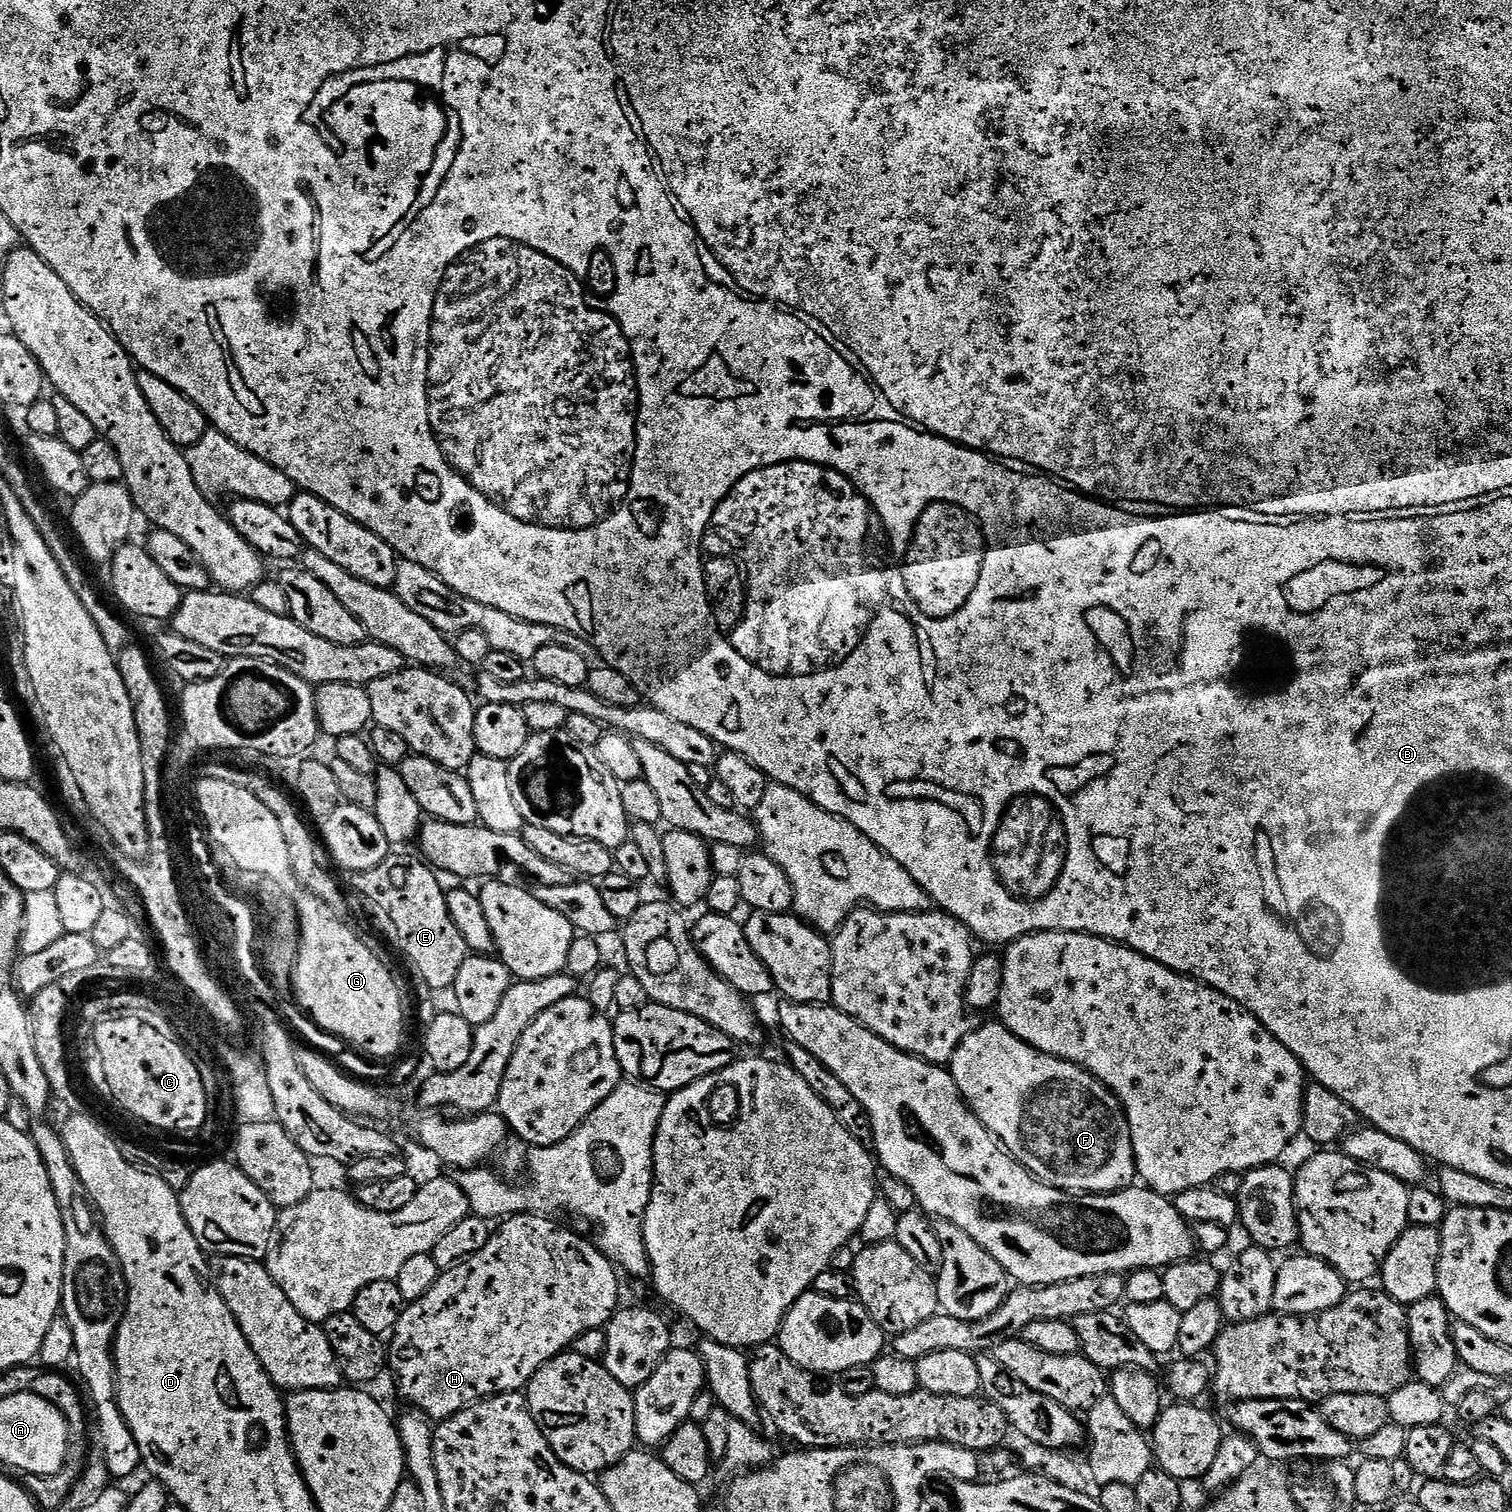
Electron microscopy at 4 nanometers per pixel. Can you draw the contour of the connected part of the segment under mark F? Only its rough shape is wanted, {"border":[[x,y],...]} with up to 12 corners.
{"border":[[1003,1024],[950,1071],[1032,1176],[1111,1194],[1137,1179],[1124,1107]]}

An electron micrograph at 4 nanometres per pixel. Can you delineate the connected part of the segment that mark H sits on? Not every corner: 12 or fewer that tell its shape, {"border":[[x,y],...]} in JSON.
{"border":[[507,1217],[390,1334],[402,1399],[448,1420],[527,1389],[618,1311],[617,1269]]}

